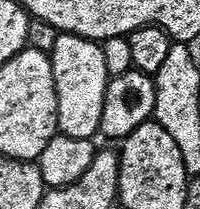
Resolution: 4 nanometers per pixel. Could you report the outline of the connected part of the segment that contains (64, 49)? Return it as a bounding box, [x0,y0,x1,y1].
[51,34,111,140]

